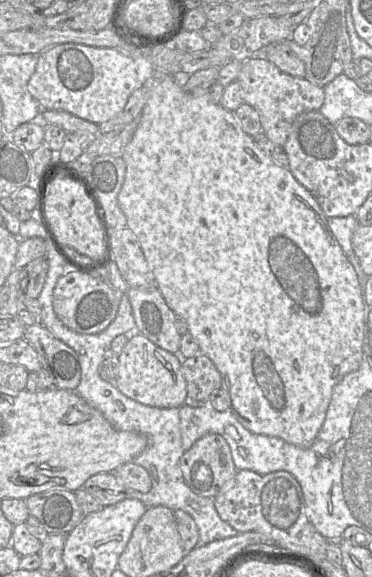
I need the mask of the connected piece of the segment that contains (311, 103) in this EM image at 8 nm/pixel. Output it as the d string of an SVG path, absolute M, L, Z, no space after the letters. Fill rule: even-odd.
M253 56L242 62L237 81L242 87L243 102L254 107L260 116L262 131L276 145L283 147L295 118L308 111L319 110L324 102L324 89L306 78L280 71L264 56Z

